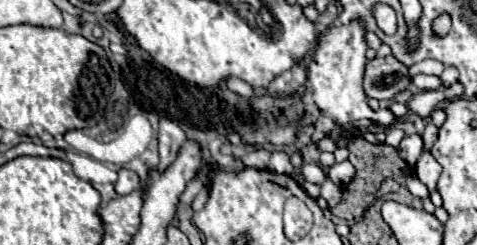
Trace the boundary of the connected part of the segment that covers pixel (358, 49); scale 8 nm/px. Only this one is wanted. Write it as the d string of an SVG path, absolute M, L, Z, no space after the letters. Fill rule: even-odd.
M353 21L349 25L331 25L327 33L319 39L317 49L313 53L313 61L309 65L309 93L319 109L327 111L329 117L337 123L337 129L325 139L317 143L319 151L335 151L335 135L341 133L339 125L355 121L355 119L369 119L381 125L395 123L395 117L389 109L373 111L367 105L367 97L363 90L363 76L368 62L365 54L368 46L365 41L366 29L359 21Z

